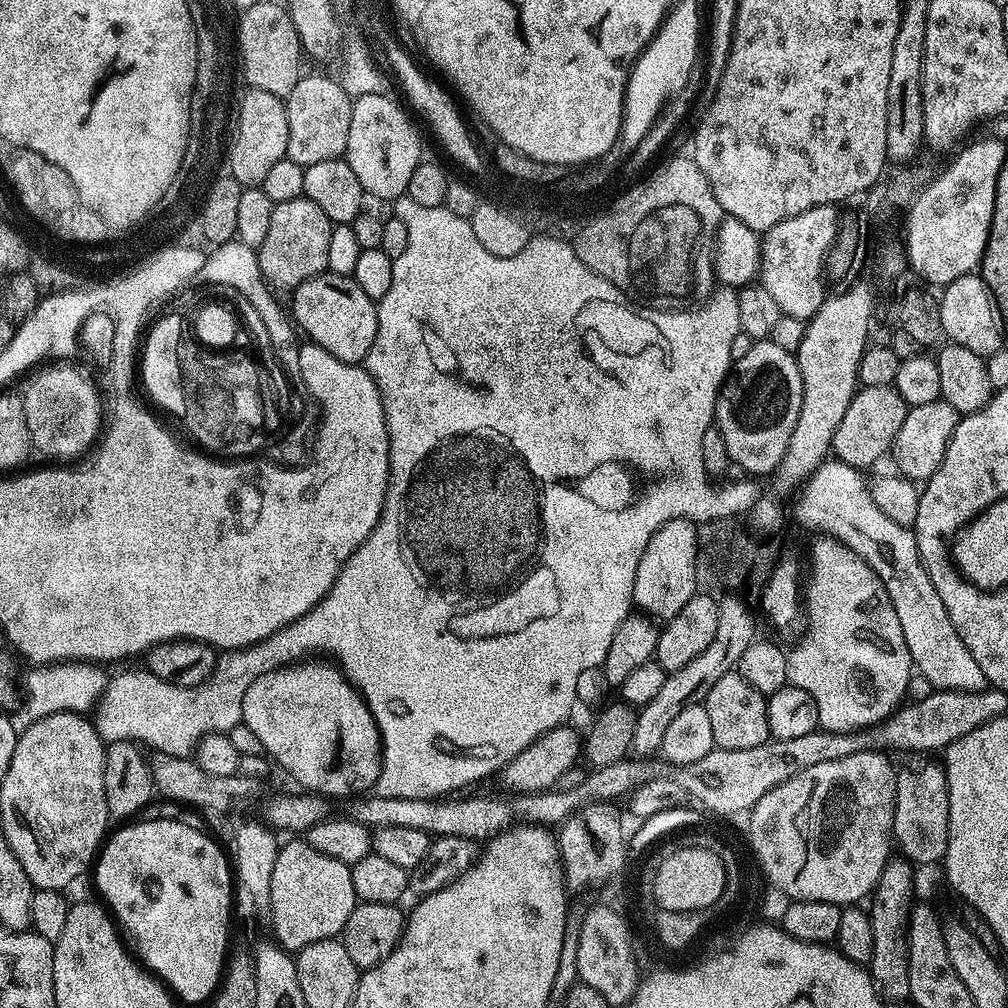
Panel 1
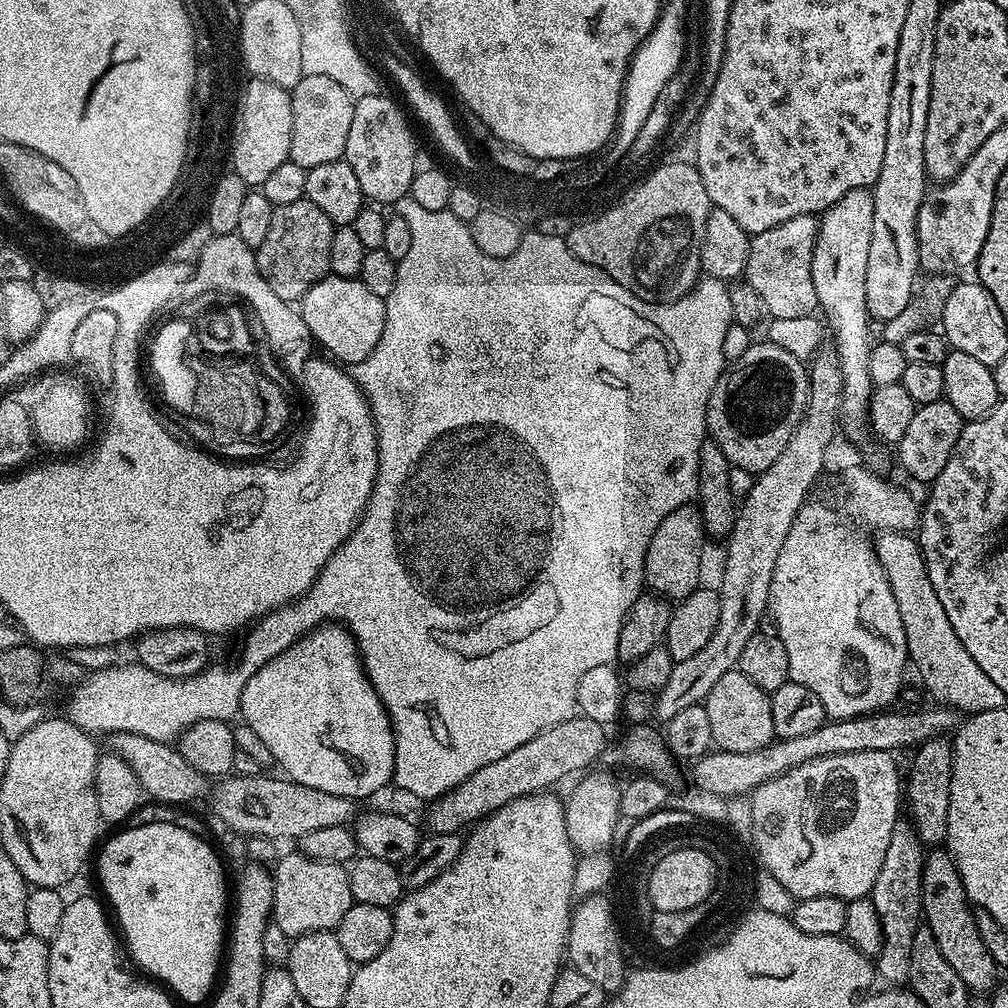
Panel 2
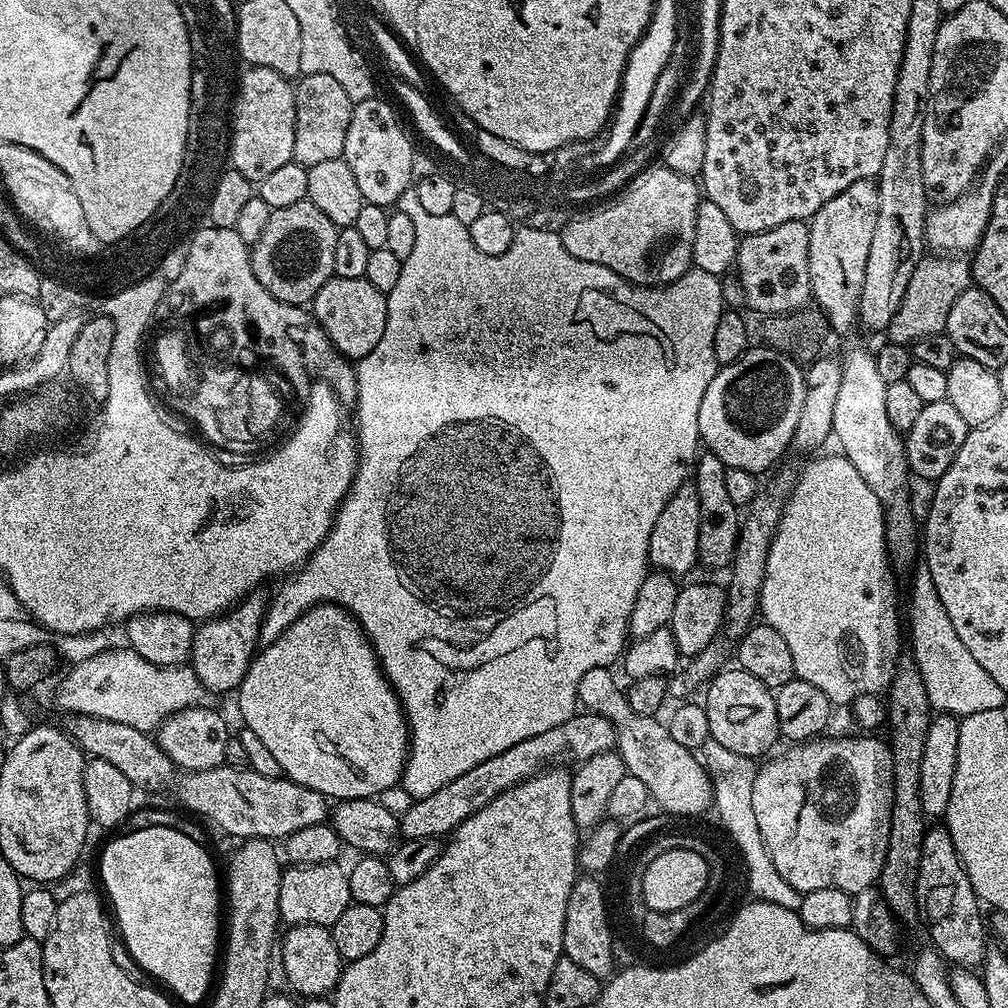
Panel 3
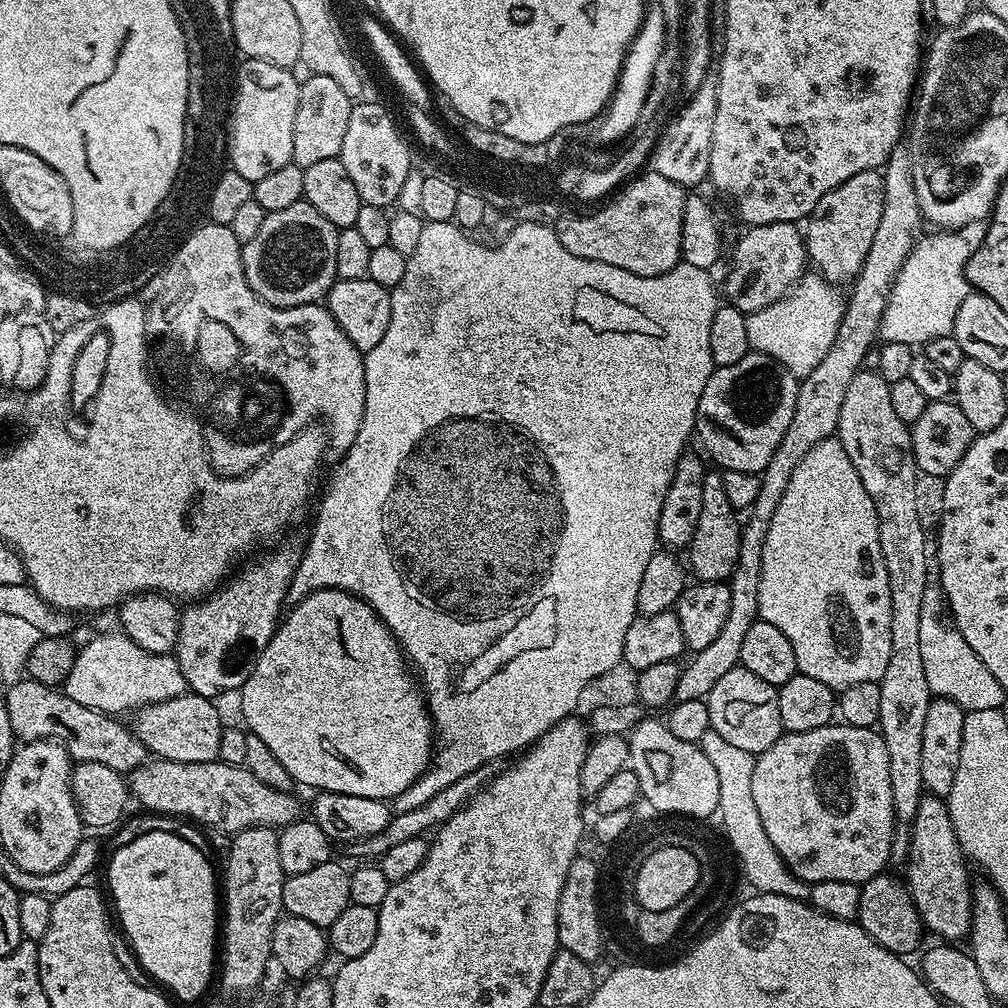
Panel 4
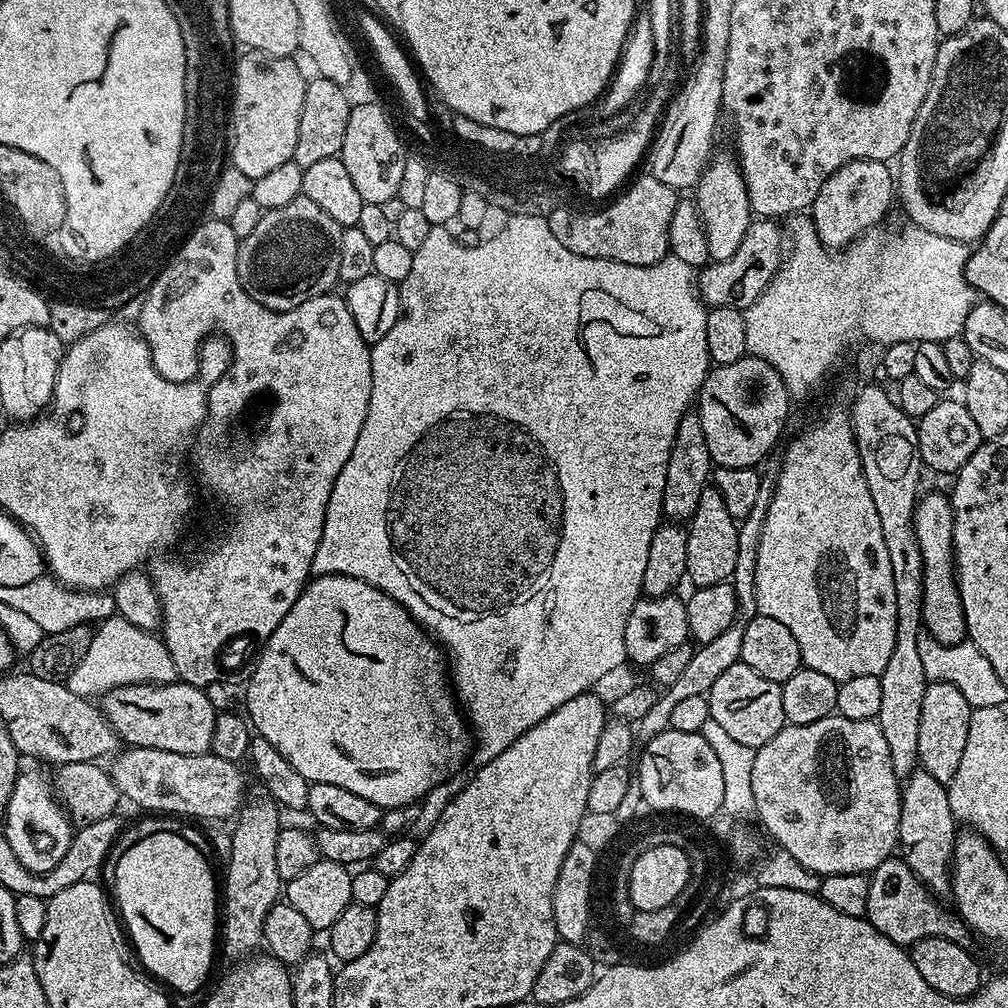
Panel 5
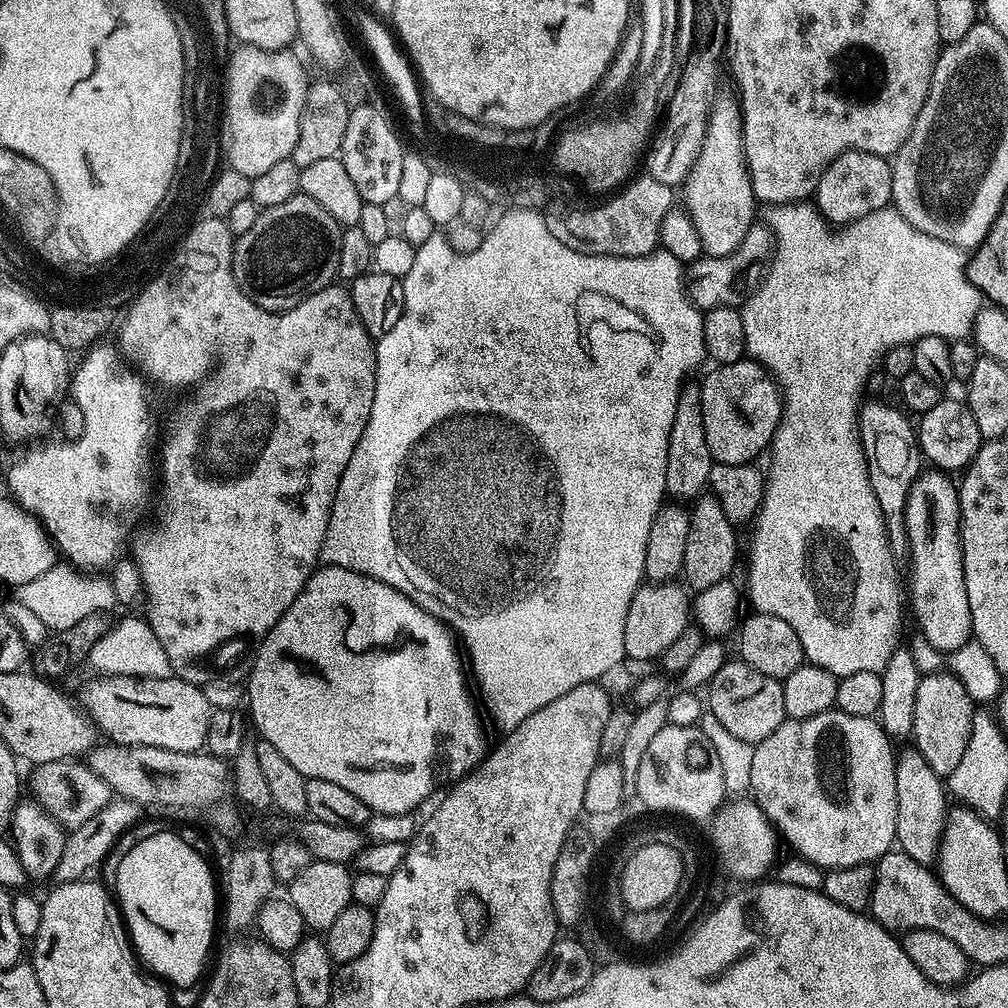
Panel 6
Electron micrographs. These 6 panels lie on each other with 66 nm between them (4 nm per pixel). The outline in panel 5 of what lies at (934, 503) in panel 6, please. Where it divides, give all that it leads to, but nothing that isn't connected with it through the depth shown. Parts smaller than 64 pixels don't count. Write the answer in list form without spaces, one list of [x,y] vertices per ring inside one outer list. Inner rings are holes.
[[[928,492],[919,497],[914,510],[914,534],[922,552],[924,581],[922,582],[922,618],[927,635],[939,644],[958,644],[966,636],[966,618],[962,598],[956,585],[956,570],[952,559],[952,501],[940,492]]]

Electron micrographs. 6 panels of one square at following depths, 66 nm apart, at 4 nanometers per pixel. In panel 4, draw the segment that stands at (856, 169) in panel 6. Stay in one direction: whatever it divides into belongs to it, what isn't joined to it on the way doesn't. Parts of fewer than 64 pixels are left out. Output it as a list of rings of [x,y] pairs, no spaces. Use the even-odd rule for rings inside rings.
[[[879,171],[854,174],[854,178],[846,178],[834,188],[830,194],[822,194],[814,206],[814,210],[806,218],[808,232],[803,233],[807,259],[817,273],[823,276],[829,284],[837,286],[847,285],[856,279],[862,262],[870,250],[870,242],[874,242],[874,233],[878,231],[878,218],[882,218],[884,205],[884,178]]]

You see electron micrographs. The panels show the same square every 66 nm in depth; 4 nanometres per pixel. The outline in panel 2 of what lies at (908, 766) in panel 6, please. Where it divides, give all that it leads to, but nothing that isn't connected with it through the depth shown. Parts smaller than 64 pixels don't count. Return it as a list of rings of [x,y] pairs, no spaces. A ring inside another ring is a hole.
[[[932,850],[927,853],[922,874],[922,890],[924,891],[922,920],[934,934],[934,942],[938,942],[938,950],[942,950],[942,958],[946,958],[950,966],[954,966],[954,974],[962,978],[969,993],[991,993],[998,984],[996,982],[998,969],[994,958],[990,958],[986,950],[986,942],[982,942],[982,934],[978,934],[978,926],[974,922],[974,905],[962,886],[962,878],[952,861],[951,852]]]

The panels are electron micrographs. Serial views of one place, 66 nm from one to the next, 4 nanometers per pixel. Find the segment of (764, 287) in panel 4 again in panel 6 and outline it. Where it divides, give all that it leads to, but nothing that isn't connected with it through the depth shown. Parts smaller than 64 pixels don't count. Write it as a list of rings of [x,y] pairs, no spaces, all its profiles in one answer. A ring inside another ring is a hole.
[[[756,222],[746,234],[746,238],[742,238],[740,245],[730,254],[725,256],[701,255],[699,260],[693,260],[686,268],[686,291],[692,305],[701,310],[740,308],[749,295],[750,285],[757,279],[756,272],[752,268],[758,267],[760,263],[763,265],[769,259],[773,248],[772,233],[763,223]]]

